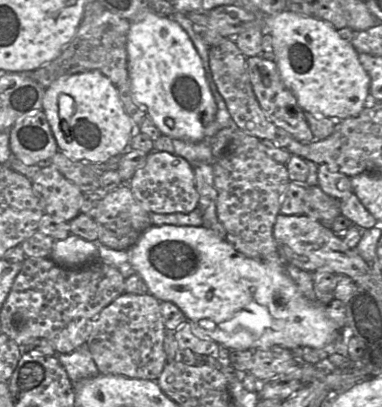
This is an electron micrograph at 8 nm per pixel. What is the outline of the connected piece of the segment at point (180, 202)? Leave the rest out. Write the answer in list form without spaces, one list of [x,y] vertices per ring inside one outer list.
[[[152,151],[128,183],[132,194],[146,211],[156,214],[188,214],[199,205],[193,166],[184,158],[164,151]]]

